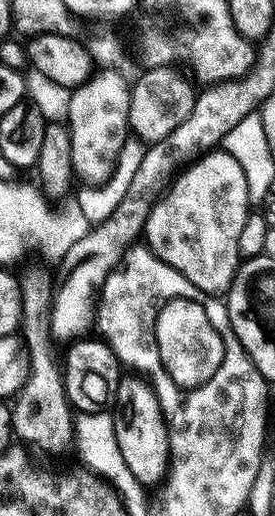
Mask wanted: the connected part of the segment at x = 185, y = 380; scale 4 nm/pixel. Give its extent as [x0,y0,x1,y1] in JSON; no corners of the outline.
[154,297,224,388]

